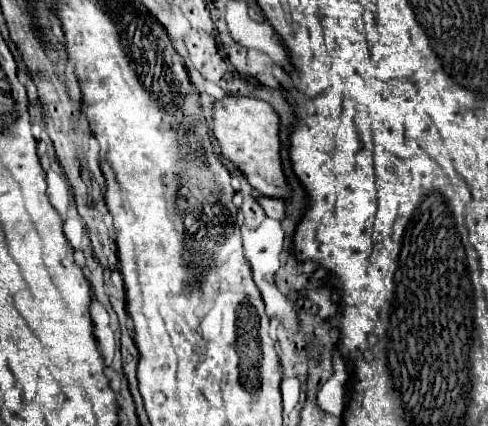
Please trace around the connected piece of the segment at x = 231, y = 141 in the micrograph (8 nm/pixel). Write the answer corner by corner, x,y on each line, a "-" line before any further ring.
227,95
219,101
213,101
213,137
219,141
221,157
229,159
249,181
249,185
261,195
285,197
289,193
287,181
281,169
279,159
279,117
269,103
243,97

